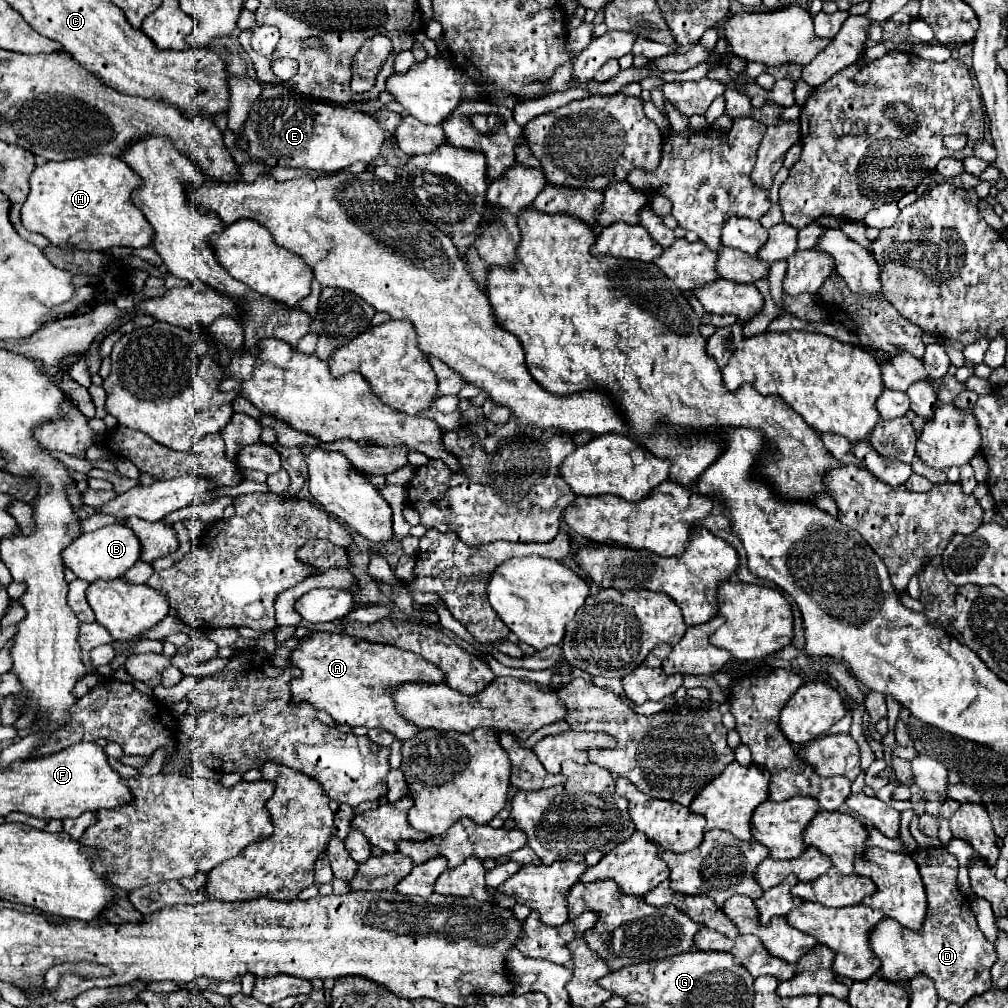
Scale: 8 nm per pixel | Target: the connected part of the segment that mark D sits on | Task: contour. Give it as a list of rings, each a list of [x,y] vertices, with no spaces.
[[[919,848],[911,856],[915,858],[915,854],[917,854],[917,866],[919,866],[925,890],[927,890],[927,902],[929,902],[927,918],[925,918],[921,930],[907,930],[891,918],[885,918],[883,922],[879,922],[873,928],[871,950],[881,960],[879,976],[883,976],[885,980],[891,980],[891,982],[909,982],[913,976],[925,974],[935,982],[939,998],[945,998],[947,1002],[955,1002],[955,1004],[963,1006],[969,998],[983,994],[985,990],[991,988],[991,966],[997,960],[995,946],[981,932],[969,898],[957,886],[957,874],[959,874],[957,858],[953,854],[949,854],[945,848]]]

